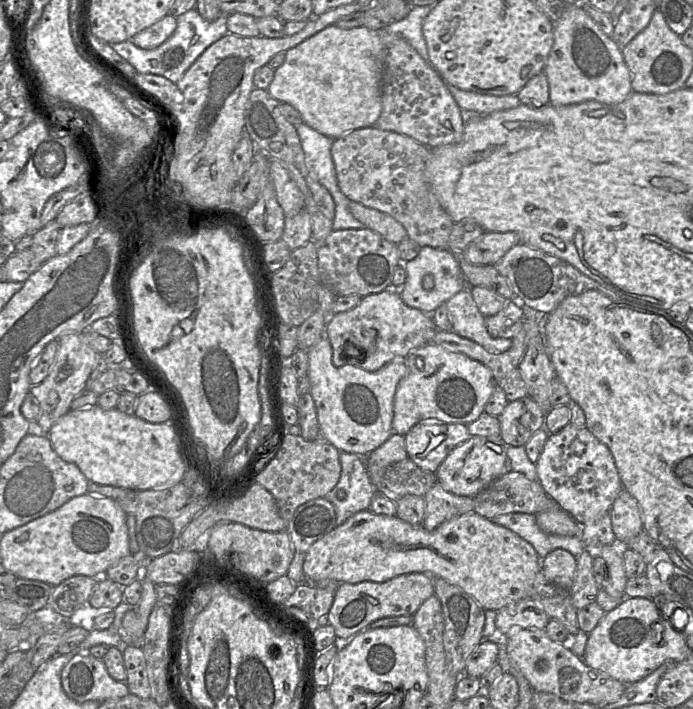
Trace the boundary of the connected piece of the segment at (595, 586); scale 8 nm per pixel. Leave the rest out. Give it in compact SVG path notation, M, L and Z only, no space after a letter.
M586 548L577 556L576 571L570 589L573 605L581 609L596 601L600 585L593 575L593 555Z

